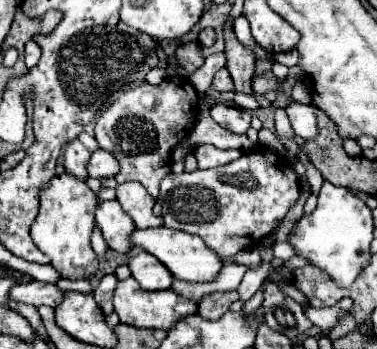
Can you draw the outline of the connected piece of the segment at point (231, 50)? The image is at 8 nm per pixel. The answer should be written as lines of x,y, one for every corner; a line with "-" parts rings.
228,16
224,22
224,54
226,54
226,68
234,80
234,90
252,94
252,74
256,54
252,48
246,48
234,34
232,18

